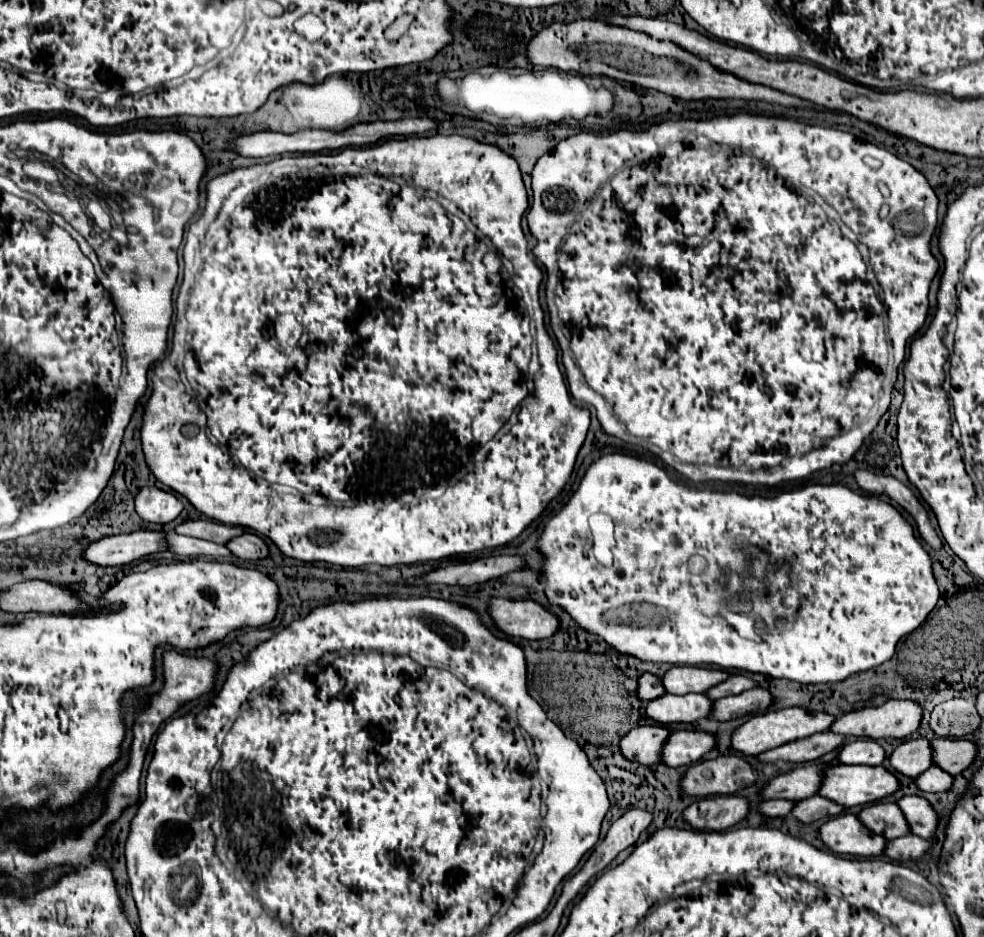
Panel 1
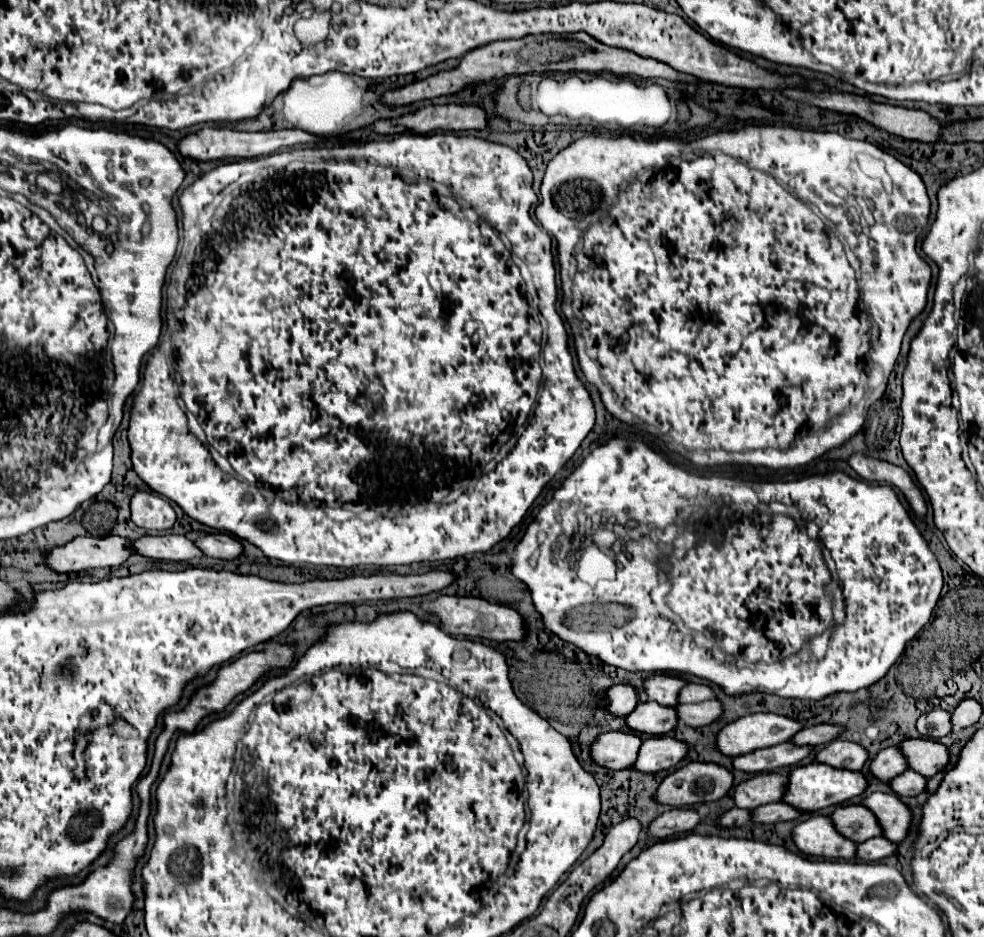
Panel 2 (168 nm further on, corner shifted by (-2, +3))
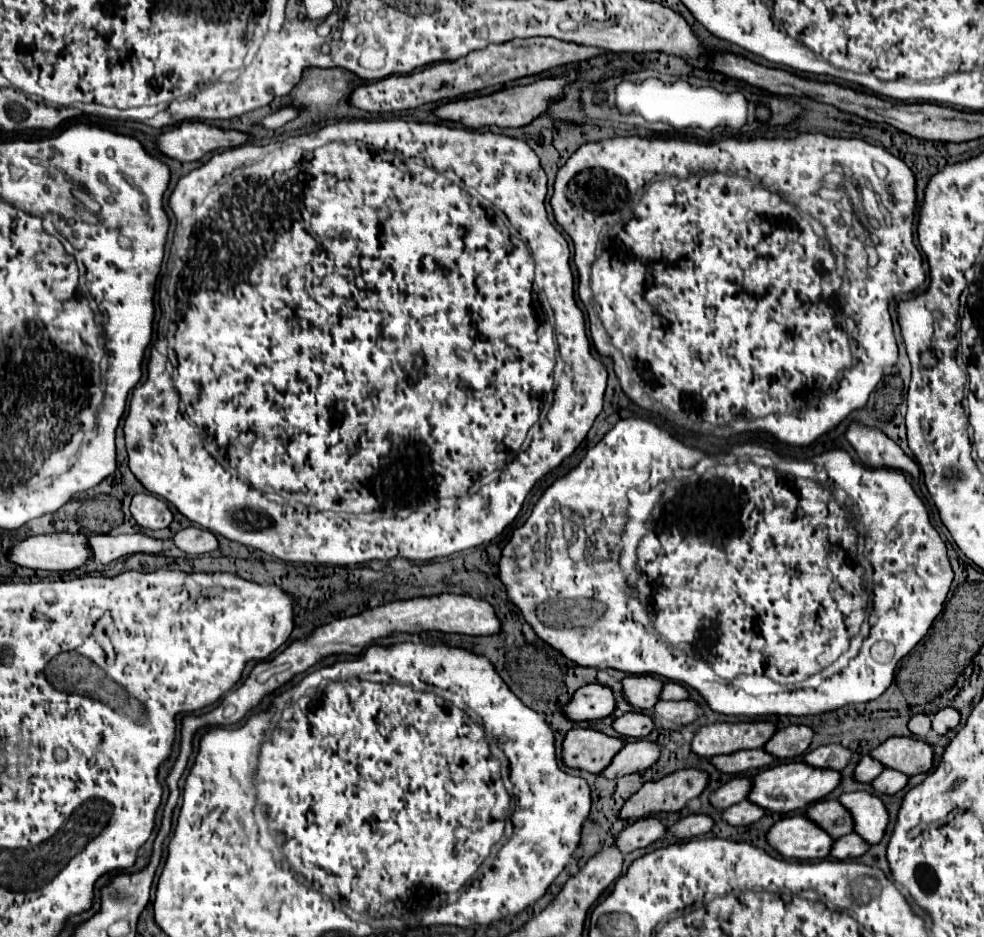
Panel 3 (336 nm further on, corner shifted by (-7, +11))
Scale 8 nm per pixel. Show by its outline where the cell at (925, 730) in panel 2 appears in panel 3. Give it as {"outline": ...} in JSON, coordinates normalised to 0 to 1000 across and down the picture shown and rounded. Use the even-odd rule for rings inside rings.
{"outline":[[[930,762],[924,768],[924,779],[930,785],[940,785],[942,781],[946,781],[946,764],[944,762]]]}

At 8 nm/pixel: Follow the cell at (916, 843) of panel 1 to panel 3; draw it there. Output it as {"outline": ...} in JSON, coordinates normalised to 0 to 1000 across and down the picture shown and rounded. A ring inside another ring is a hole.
{"outline":[[[861,890],[849,896],[849,905],[845,905],[845,914],[851,918],[867,918],[877,914],[885,905],[883,899],[879,899],[873,890]]]}

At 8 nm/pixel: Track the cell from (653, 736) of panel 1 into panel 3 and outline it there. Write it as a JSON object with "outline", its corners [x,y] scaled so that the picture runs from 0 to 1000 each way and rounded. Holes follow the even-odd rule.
{"outline":[[[582,777],[572,790],[572,811],[578,820],[592,820],[609,826],[633,796],[635,790],[629,785],[619,785],[603,777]]]}

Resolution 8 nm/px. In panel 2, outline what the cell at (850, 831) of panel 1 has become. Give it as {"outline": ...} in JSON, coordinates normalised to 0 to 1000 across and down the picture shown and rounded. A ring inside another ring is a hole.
{"outline":[[[825,871],[805,886],[805,899],[821,914],[837,918],[866,918],[870,901],[854,892],[841,871]]]}

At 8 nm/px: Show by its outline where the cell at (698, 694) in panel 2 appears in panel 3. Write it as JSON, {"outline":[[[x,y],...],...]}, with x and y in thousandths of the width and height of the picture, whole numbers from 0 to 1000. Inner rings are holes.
{"outline":[[[676,728],[674,739],[672,739],[672,747],[696,747],[700,745],[700,736],[694,730],[688,728]]]}

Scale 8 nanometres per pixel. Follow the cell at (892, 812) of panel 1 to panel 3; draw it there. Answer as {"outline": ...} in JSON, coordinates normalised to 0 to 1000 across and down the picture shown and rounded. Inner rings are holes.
{"outline":[[[836,854],[820,864],[820,871],[834,879],[849,896],[869,888],[869,877],[865,867],[853,854]]]}

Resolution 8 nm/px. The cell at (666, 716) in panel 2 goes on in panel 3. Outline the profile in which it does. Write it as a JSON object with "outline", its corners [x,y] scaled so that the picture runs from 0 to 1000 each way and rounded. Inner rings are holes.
{"outline":[[[635,760],[631,766],[627,766],[623,771],[623,777],[631,783],[631,785],[639,785],[639,788],[655,788],[664,777],[664,764],[655,762],[655,760]]]}

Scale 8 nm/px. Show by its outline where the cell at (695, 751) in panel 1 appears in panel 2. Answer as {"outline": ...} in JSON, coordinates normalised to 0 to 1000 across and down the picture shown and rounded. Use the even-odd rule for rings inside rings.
{"outline":[[[683,785],[657,788],[648,800],[648,809],[642,815],[644,822],[665,826],[687,818],[699,803],[699,796]]]}

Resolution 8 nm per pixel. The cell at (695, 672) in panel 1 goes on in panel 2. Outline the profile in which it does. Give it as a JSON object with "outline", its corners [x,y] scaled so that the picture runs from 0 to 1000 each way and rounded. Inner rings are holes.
{"outline":[[[665,719],[665,721],[654,726],[654,736],[659,741],[659,747],[665,747],[665,749],[675,751],[675,753],[687,753],[689,739],[695,730],[697,728],[687,724],[687,721]]]}

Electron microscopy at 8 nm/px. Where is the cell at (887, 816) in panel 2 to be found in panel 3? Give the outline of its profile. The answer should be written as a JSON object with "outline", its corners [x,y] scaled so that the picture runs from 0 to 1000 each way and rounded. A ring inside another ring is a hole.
{"outline":[[[865,845],[855,847],[853,856],[859,858],[859,862],[865,862],[869,871],[869,888],[873,892],[877,892],[883,901],[895,899],[903,882],[903,867],[893,850],[883,845]]]}

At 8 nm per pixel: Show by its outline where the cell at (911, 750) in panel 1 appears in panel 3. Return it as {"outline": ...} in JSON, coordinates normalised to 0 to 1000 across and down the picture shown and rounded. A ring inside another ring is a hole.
{"outline":[[[877,807],[869,820],[869,830],[875,835],[887,835],[897,822],[899,822],[899,818],[893,811],[889,811],[885,807]]]}

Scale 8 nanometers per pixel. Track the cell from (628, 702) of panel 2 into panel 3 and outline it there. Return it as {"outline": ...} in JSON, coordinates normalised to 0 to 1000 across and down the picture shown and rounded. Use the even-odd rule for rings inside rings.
{"outline":[[[597,730],[584,739],[582,747],[574,753],[574,762],[582,771],[607,768],[607,766],[615,766],[623,762],[625,753],[627,753],[625,741],[619,732]]]}

